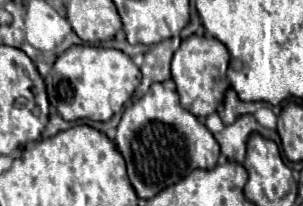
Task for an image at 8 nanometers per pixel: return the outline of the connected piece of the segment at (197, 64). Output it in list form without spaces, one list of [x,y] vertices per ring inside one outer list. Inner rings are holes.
[[[190,36],[182,40],[180,48],[172,58],[172,80],[176,82],[176,90],[180,96],[180,104],[184,110],[192,112],[198,118],[206,118],[216,112],[222,104],[229,82],[226,77],[230,54],[222,42],[212,36]]]

